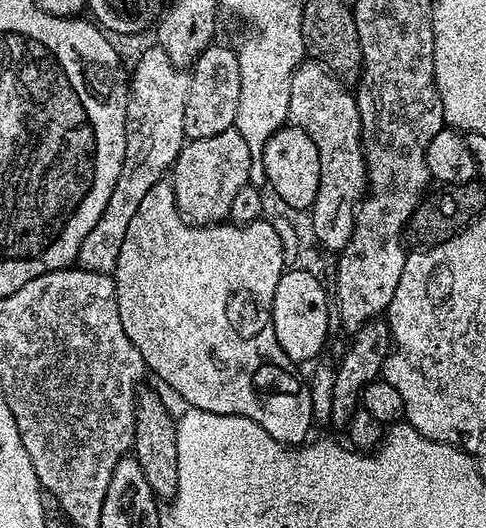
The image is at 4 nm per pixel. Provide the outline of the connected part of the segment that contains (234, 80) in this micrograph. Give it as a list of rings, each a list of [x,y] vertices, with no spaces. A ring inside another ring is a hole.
[[[211,43],[192,65],[190,93],[184,106],[184,130],[190,140],[212,138],[212,134],[234,127],[236,106],[240,106],[238,54],[233,47],[225,48],[218,43]]]

